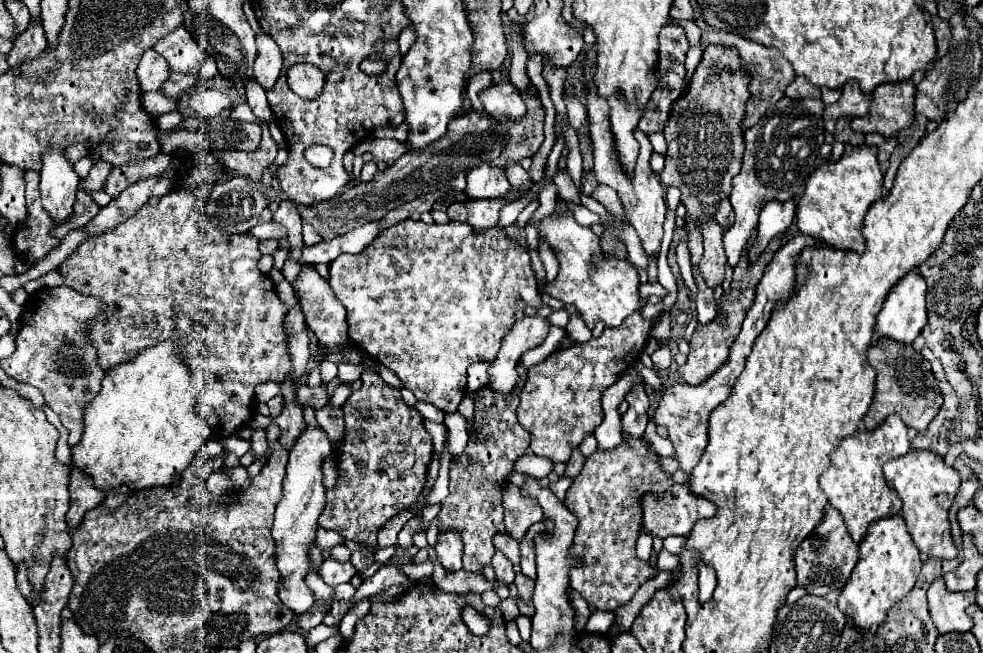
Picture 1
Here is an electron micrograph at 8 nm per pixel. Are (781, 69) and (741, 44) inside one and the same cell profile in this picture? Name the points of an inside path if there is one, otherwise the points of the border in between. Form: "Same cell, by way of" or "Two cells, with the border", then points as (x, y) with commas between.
Same cell, by way of (775, 61)

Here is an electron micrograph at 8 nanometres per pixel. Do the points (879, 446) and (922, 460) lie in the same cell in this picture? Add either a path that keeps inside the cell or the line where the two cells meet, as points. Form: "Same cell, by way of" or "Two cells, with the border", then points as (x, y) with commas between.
Two cells, with the border (901, 513), (902, 500), (899, 498), (897, 491), (887, 484), (883, 474), (883, 466), (887, 462), (907, 454), (912, 449)

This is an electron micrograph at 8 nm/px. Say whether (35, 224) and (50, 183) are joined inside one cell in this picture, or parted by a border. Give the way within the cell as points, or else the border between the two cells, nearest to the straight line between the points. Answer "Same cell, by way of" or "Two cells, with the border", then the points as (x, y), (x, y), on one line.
Two cells, with the border (39, 173), (41, 202), (43, 208), (47, 211), (47, 214), (49, 214), (49, 216), (56, 222), (56, 225)

